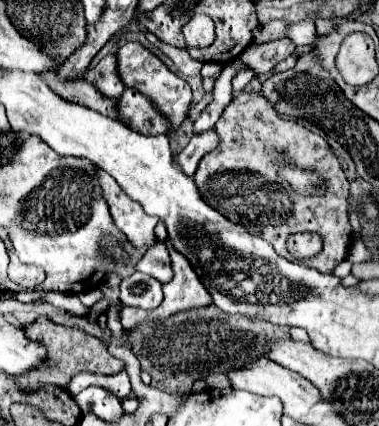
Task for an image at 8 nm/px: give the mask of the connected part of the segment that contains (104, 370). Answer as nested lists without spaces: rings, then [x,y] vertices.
[[[38,317],[32,323],[28,323],[24,327],[24,331],[26,331],[26,335],[30,339],[36,339],[36,341],[40,341],[40,343],[46,345],[48,357],[52,357],[54,367],[38,369],[34,373],[16,377],[16,381],[22,387],[38,387],[40,383],[52,383],[52,385],[64,387],[70,381],[70,377],[76,375],[78,371],[92,371],[92,373],[102,373],[102,375],[114,375],[114,373],[120,373],[124,369],[124,361],[120,361],[114,355],[110,355],[108,349],[106,349],[106,345],[100,339],[96,339],[96,337],[92,337],[92,335],[80,331],[80,329],[70,329],[70,327],[54,325],[46,317]]]

